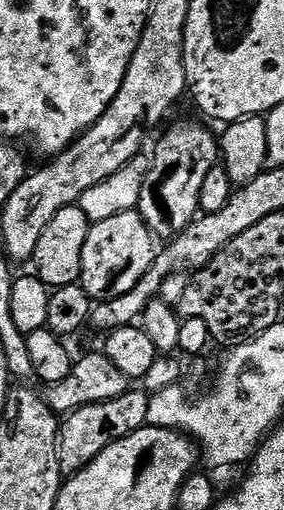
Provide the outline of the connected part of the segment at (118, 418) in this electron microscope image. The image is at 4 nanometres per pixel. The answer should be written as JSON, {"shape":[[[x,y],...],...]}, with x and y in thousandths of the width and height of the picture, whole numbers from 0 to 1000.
{"shape":[[[458,763],[391,786],[264,802],[250,812],[225,816],[211,824],[201,847],[201,894],[218,933],[278,927],[306,912],[320,912],[320,904],[335,904],[335,896],[349,896],[349,888],[377,880],[377,873],[405,873],[405,865],[444,861],[461,849],[514,835],[521,800],[525,775]]]}

